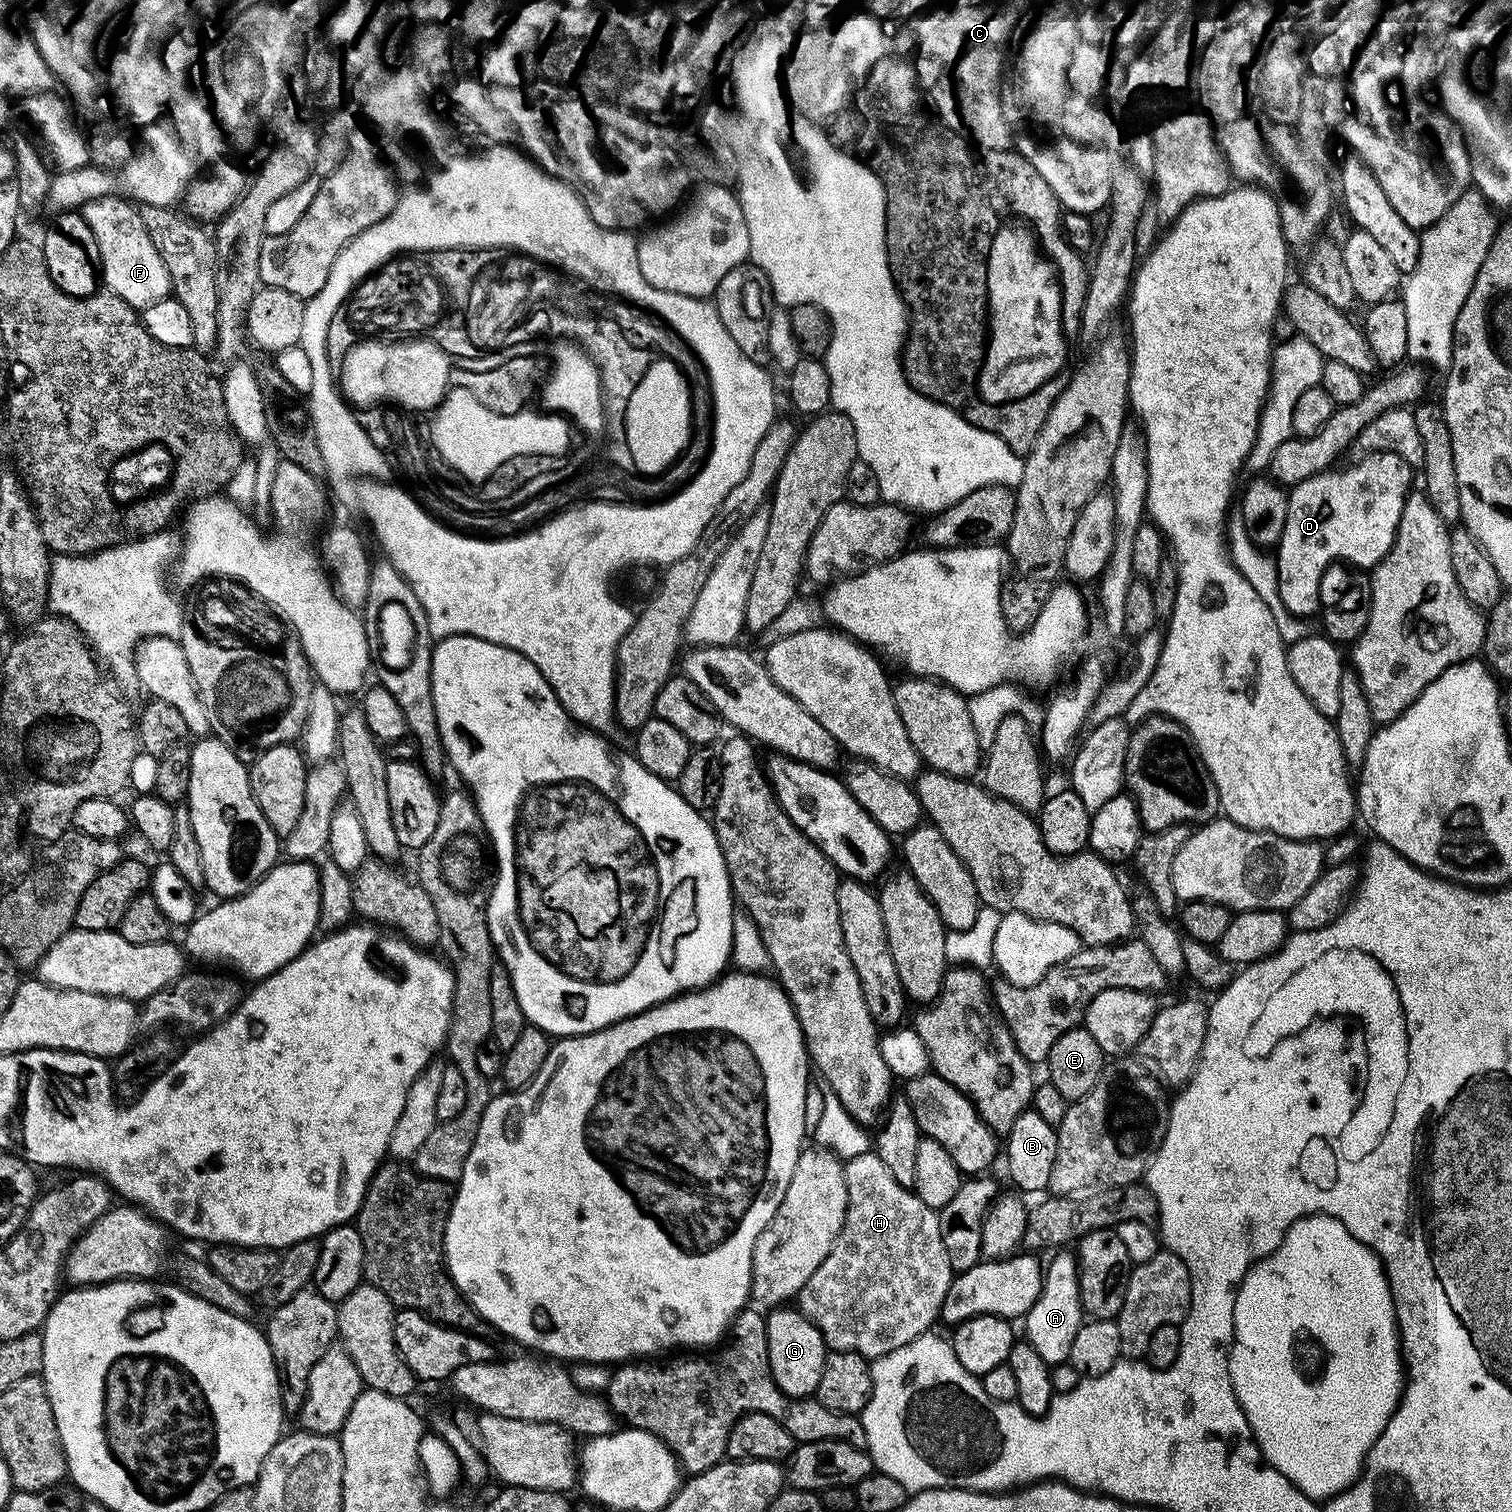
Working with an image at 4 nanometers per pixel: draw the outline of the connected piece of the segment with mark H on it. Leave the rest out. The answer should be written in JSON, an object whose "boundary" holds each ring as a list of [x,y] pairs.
{"boundary":[[[870,1150],[866,1154],[858,1154],[858,1158],[847,1160],[844,1164],[844,1177],[846,1178],[846,1194],[848,1195],[848,1209],[846,1210],[844,1225],[830,1250],[830,1254],[826,1254],[822,1266],[818,1266],[818,1270],[814,1270],[814,1274],[810,1274],[810,1282],[806,1282],[806,1286],[802,1286],[798,1297],[798,1307],[808,1320],[814,1322],[814,1326],[822,1334],[825,1345],[831,1351],[857,1352],[863,1356],[875,1358],[890,1354],[894,1350],[906,1346],[910,1341],[917,1340],[918,1337],[925,1335],[931,1329],[928,1327],[932,1323],[937,1323],[940,1307],[950,1290],[954,1273],[950,1266],[950,1258],[946,1258],[946,1246],[942,1243],[939,1211],[926,1206],[926,1202],[922,1202],[922,1198],[918,1198],[913,1189],[898,1186],[894,1174],[890,1174],[890,1170],[886,1170],[882,1158],[878,1158],[875,1151]]]}

